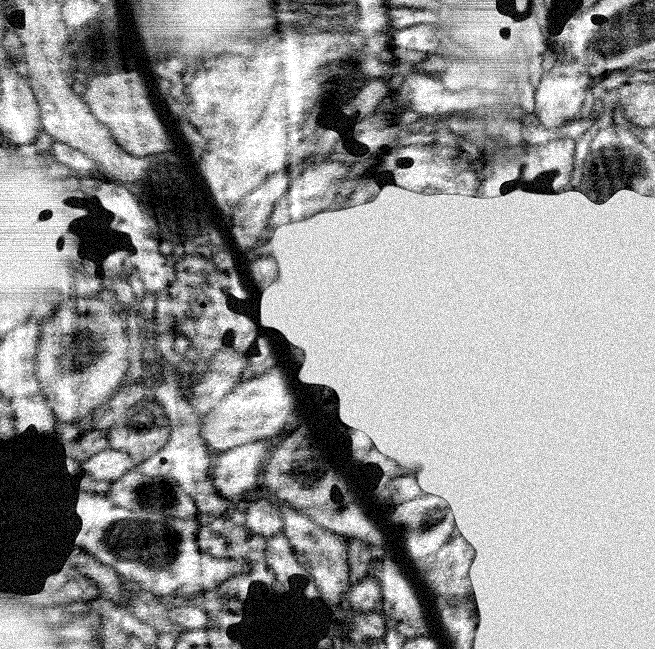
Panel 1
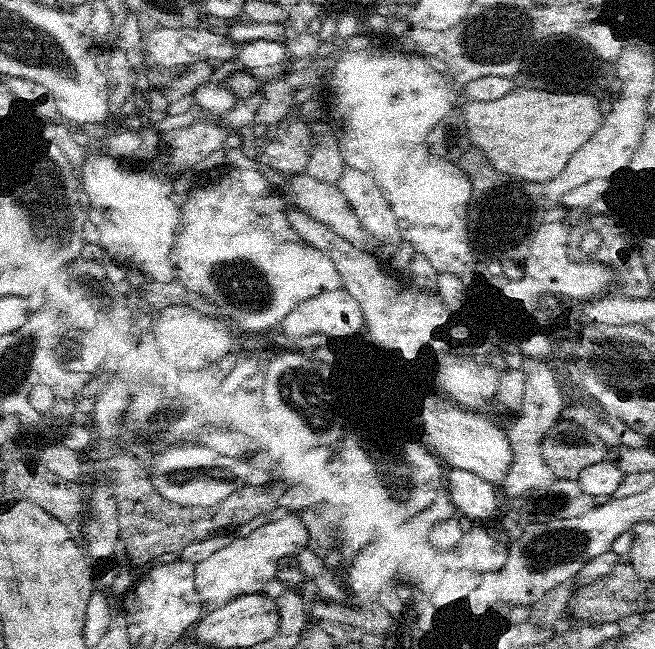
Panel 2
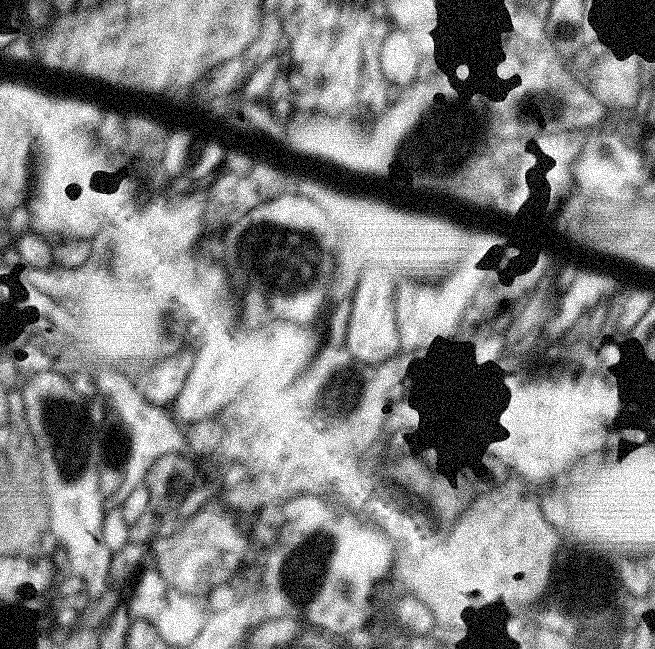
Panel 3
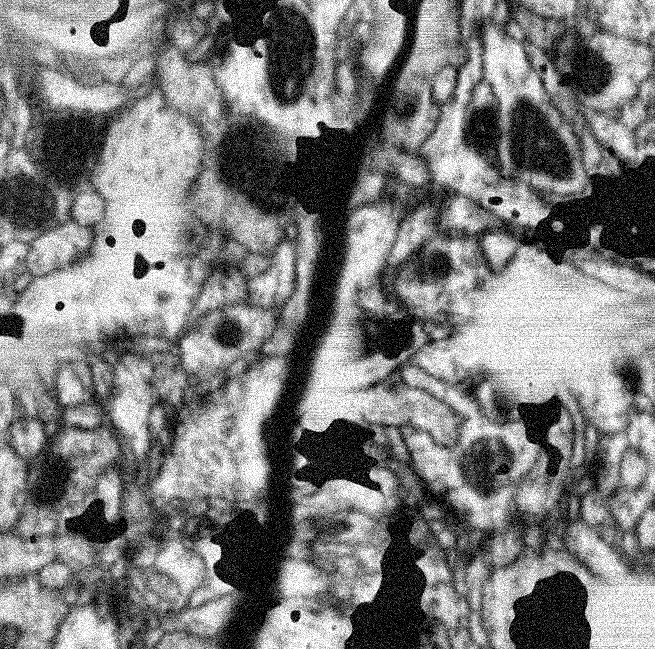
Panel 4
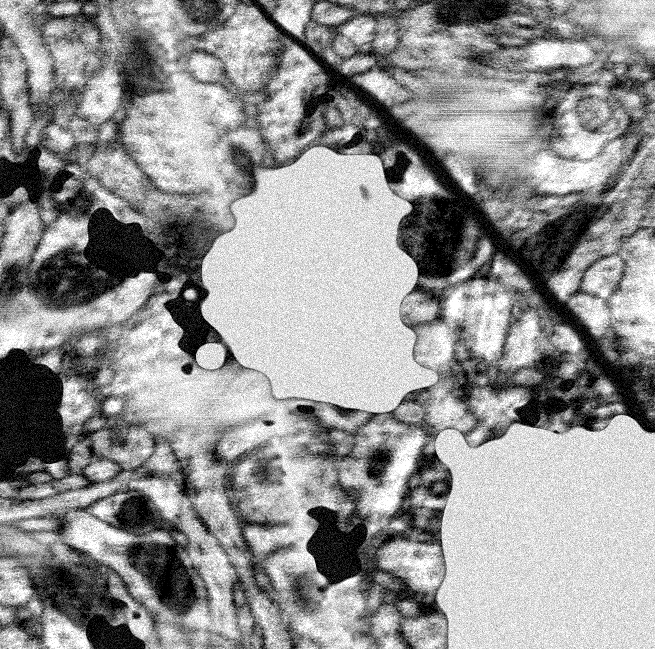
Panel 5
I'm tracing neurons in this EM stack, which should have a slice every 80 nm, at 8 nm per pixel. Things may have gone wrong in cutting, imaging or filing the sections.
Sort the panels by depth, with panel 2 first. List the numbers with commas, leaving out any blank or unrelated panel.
2, 1, 3, 4, 5

